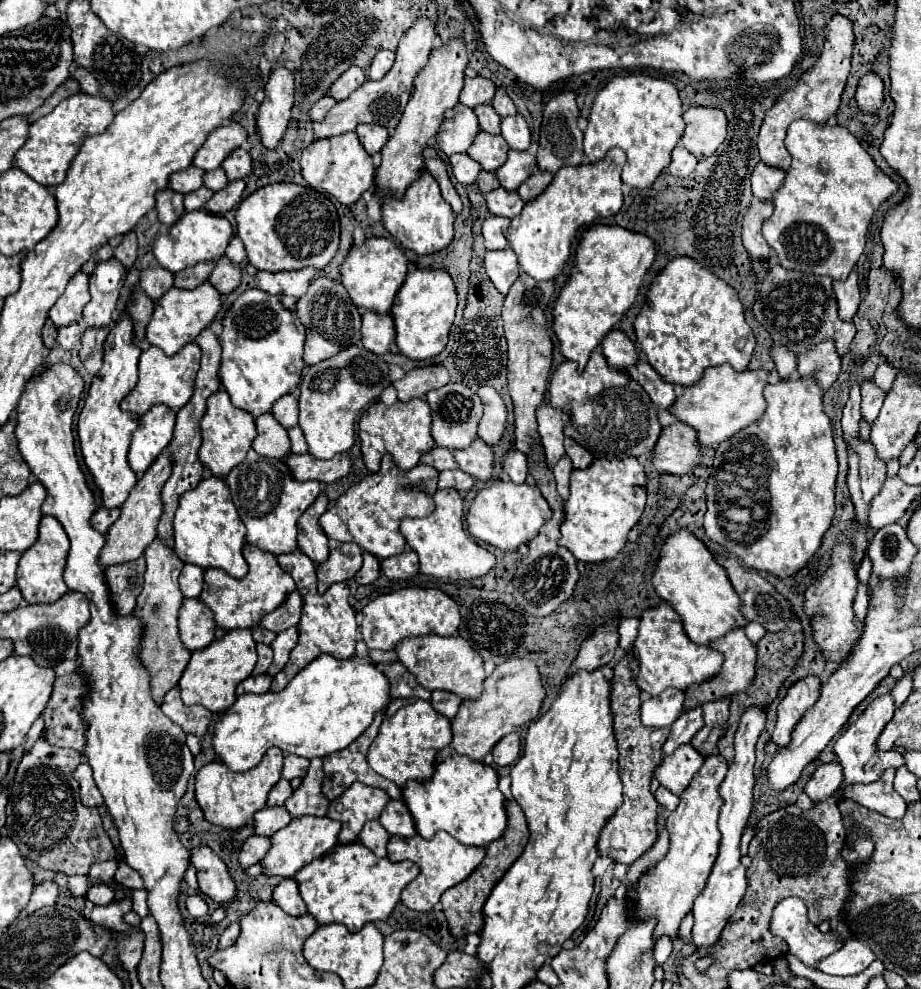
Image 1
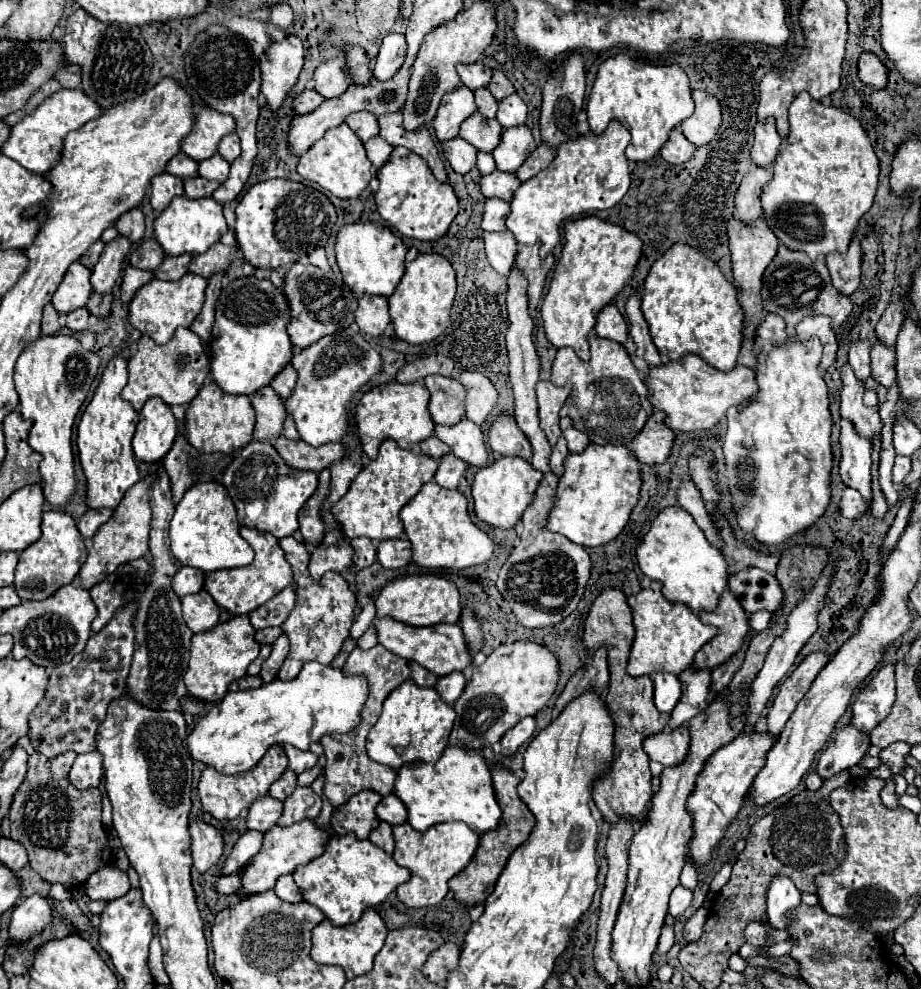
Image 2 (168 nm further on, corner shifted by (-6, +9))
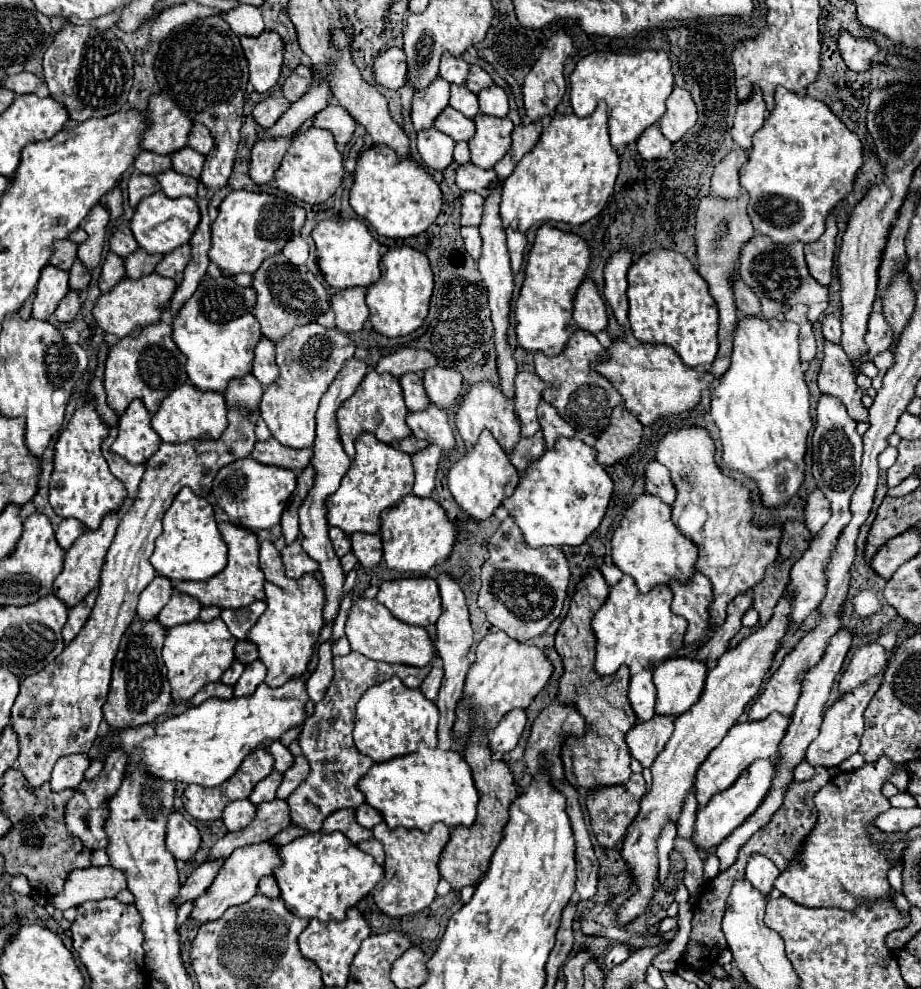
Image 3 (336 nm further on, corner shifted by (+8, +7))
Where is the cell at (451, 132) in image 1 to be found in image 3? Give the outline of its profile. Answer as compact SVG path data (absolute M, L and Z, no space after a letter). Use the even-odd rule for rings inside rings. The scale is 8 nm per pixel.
M439 76L427 88L415 92L411 102L411 120L415 130L419 132L423 128L433 126L433 120L447 106L447 102L449 102L449 84Z

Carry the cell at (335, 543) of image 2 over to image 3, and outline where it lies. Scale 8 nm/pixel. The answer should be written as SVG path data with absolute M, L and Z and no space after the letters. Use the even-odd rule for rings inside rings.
M301 534L297 536L297 540L293 544L287 544L281 550L281 560L285 566L285 576L287 578L301 578L307 572L315 572L317 570L317 562L309 558L309 554L301 548Z

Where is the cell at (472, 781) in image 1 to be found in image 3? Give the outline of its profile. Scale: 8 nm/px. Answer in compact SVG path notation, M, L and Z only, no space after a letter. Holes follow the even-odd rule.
M415 750L411 754L391 758L387 762L373 764L369 772L357 782L363 792L365 802L355 810L355 820L363 828L373 828L383 822L389 828L417 828L429 832L435 822L445 822L447 826L471 826L477 816L479 792L475 790L469 764L459 752L453 750ZM371 806L371 808L369 808ZM373 808L377 812L373 812Z

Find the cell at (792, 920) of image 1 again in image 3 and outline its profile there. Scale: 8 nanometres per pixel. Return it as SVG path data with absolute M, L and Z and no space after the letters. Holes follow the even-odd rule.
M753 854L747 860L747 868L745 868L745 878L763 894L769 896L771 888L773 888L773 880L779 876L779 868L763 854Z

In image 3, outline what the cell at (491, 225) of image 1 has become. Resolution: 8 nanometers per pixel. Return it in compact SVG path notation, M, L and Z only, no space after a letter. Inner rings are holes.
M475 192L461 194L461 226L479 226L483 212L483 198Z

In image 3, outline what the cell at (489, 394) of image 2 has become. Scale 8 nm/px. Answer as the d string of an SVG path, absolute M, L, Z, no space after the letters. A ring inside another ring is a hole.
M433 366L423 372L423 388L435 406L451 410L463 394L463 378L453 368Z

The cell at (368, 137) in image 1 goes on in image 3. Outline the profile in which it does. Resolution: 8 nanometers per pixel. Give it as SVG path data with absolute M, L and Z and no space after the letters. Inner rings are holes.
M329 104L329 108L325 108L325 112L319 112L313 118L313 126L329 130L333 134L335 142L341 146L347 144L355 132L355 120L351 118L351 114L345 112L345 108L333 106L333 104Z

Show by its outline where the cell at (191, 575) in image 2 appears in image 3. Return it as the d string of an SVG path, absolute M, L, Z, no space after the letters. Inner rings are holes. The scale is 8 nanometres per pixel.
M155 576L155 580L139 596L135 618L139 622L147 622L147 620L157 618L157 612L165 606L165 602L169 602L169 592L173 592L171 580Z

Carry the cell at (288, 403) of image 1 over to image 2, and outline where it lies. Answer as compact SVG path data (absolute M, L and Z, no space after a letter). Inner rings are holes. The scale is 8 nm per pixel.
M287 366L287 370L283 370L283 374L275 378L275 382L271 382L271 388L281 396L281 400L287 400L291 396L291 390L295 388L295 382L297 382L297 372L293 366Z

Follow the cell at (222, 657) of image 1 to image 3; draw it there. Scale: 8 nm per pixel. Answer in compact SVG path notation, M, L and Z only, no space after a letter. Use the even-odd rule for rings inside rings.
M219 618L211 622L195 620L169 628L169 632L165 632L161 656L167 666L167 678L171 684L173 700L189 700L189 696L199 692L205 684L217 682L233 662L235 642L237 638L231 636L225 622L221 622Z

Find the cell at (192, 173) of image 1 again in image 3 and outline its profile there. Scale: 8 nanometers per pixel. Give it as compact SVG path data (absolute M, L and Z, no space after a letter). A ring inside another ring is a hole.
M143 150L143 152L139 152L133 166L141 174L159 174L159 172L165 172L171 168L171 158Z

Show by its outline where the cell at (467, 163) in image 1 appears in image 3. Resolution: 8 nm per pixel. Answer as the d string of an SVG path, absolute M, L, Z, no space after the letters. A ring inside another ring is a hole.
M425 128L417 132L417 148L425 166L435 170L445 170L453 160L455 142L435 128Z

